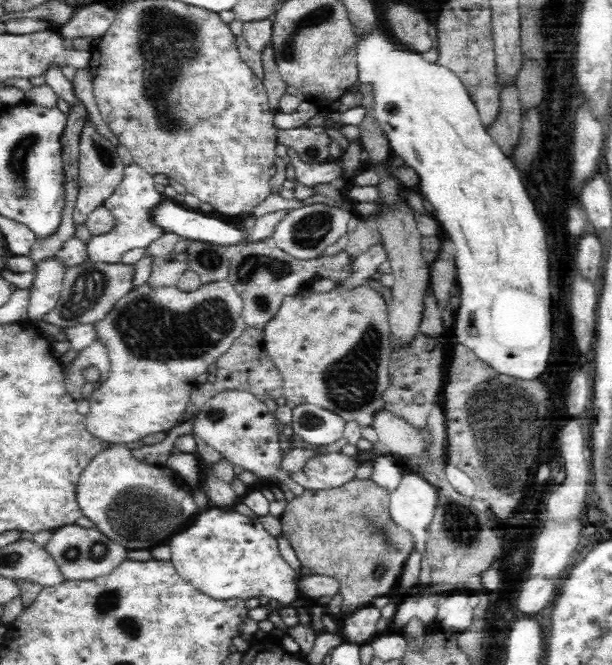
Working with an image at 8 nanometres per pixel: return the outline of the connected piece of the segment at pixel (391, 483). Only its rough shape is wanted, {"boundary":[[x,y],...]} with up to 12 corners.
{"boundary":[[378,440],[370,448],[371,480],[394,492],[405,468]]}

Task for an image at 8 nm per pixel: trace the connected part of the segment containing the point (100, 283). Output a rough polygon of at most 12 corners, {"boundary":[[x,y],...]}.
{"boundary":[[136,265],[65,267],[44,321],[66,329],[102,318],[134,286]]}

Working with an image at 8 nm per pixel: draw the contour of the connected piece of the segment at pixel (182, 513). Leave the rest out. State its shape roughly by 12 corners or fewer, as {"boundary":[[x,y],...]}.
{"boundary":[[124,445],[98,454],[76,498],[100,533],[150,550],[200,513],[189,484]]}

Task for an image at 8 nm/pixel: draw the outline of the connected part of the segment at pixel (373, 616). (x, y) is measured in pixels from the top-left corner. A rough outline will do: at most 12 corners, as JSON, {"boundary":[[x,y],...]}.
{"boundary":[[369,606],[341,623],[346,640],[370,642],[382,609]]}

